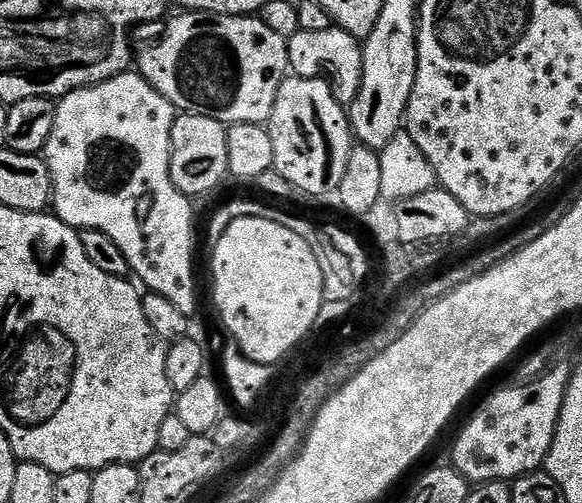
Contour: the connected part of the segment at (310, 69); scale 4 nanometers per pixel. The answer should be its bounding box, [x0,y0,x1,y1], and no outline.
[288,28,363,107]

